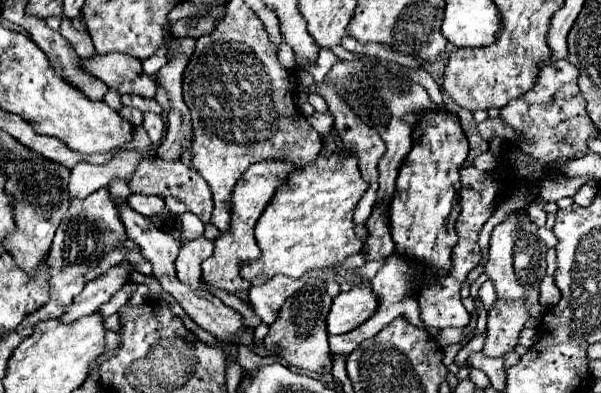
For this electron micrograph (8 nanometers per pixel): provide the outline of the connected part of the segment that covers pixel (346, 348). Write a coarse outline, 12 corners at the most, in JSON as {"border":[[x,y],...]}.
{"border":[[391,254],[371,280],[377,312],[353,332],[329,336],[349,356],[391,320],[423,328],[417,296],[423,268]]}

